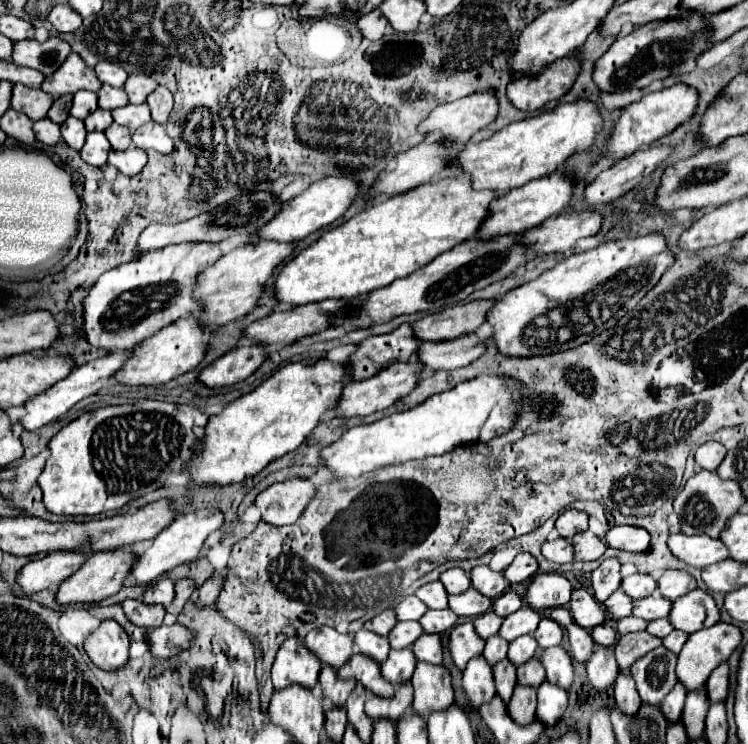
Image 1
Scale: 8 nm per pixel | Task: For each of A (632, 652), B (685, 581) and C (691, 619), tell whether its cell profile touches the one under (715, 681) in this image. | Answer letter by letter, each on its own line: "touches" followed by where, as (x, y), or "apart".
A: apart
B: apart
C: apart

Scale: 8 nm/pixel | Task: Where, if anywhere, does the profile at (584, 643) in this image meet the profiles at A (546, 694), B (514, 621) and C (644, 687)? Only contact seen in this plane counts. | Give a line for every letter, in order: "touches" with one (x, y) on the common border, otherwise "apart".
A: apart
B: apart
C: apart

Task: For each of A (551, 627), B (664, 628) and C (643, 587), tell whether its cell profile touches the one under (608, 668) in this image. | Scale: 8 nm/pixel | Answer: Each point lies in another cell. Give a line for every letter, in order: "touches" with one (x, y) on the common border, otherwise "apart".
A: apart
B: apart
C: apart

